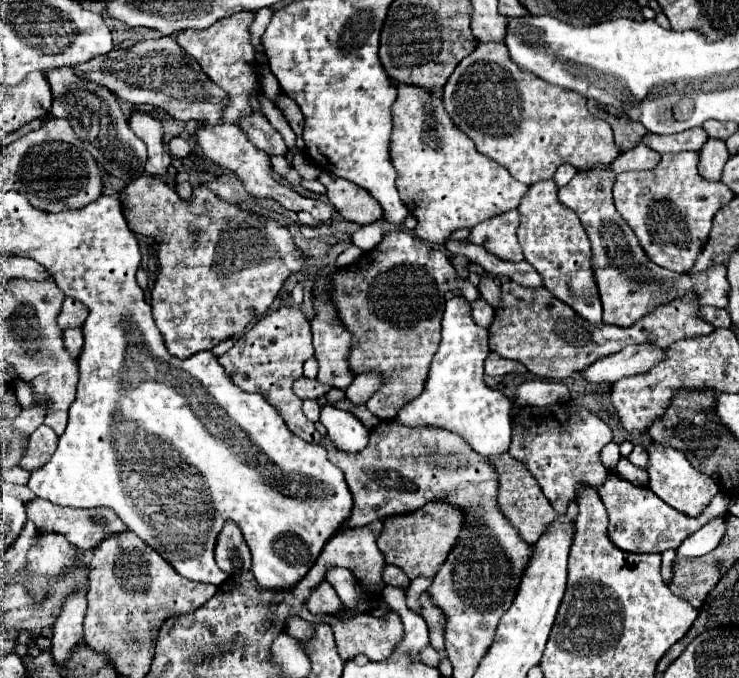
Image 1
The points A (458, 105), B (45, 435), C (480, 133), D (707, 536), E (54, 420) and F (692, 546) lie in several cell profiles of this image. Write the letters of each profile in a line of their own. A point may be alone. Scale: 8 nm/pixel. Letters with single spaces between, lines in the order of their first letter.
A C
B
D F
E

